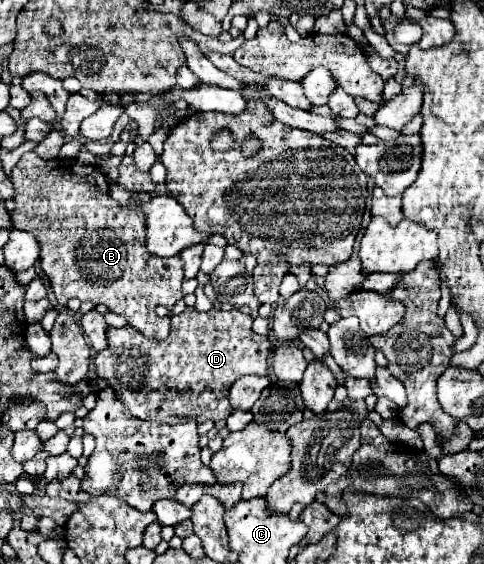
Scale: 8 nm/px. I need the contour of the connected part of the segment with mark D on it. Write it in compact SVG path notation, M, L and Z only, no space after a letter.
M187 307L181 315L171 317L171 333L163 341L151 341L131 327L121 327L121 329L109 327L107 329L109 347L97 353L95 369L97 375L107 379L107 383L115 389L115 395L139 419L169 423L169 425L175 425L175 421L181 419L195 423L203 423L207 419L213 421L227 419L233 413L227 397L231 385L245 375L269 375L271 341L269 337L257 335L251 329L251 325L253 325L253 317L241 313L239 309L223 311L213 307L211 311L201 313L195 307Z

